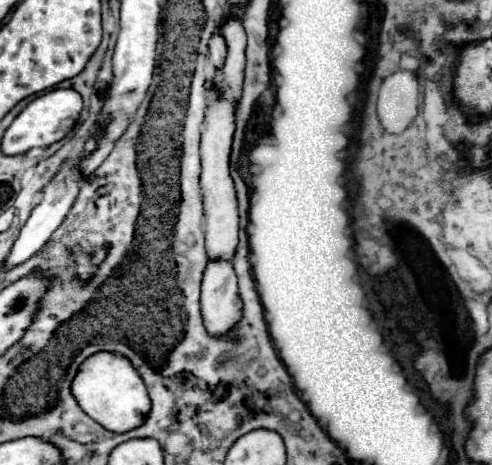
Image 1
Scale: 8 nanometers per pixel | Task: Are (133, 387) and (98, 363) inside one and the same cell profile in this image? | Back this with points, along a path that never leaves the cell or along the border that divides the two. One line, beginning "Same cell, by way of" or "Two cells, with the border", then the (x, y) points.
Same cell, by way of (131, 393)

